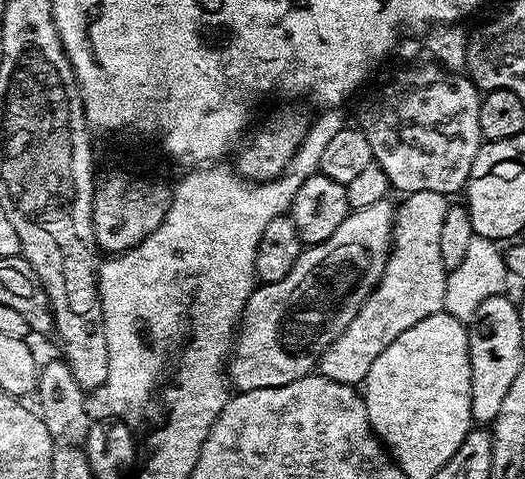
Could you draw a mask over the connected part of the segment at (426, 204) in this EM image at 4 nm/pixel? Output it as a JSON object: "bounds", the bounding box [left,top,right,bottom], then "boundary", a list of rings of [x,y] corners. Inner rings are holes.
{"bounds":[320,192,450,387],"boundary":[[[415,192],[404,201],[395,210],[393,245],[379,284],[371,296],[367,296],[363,308],[359,308],[355,320],[347,324],[339,340],[335,340],[321,357],[320,374],[339,384],[356,387],[364,383],[367,372],[371,372],[371,364],[375,364],[375,360],[379,360],[379,356],[383,356],[407,328],[415,328],[419,320],[427,320],[427,316],[444,311],[447,271],[439,256],[439,235],[450,203],[446,195],[439,192]]]}

